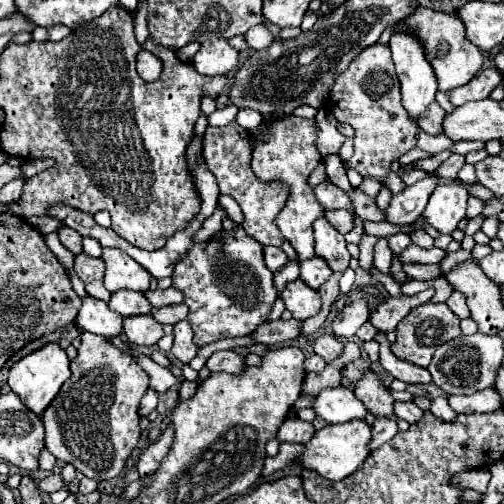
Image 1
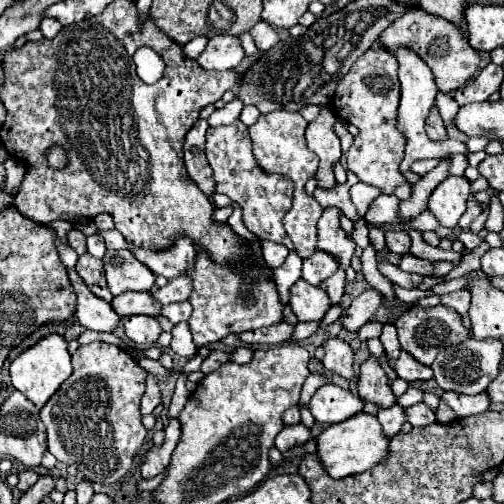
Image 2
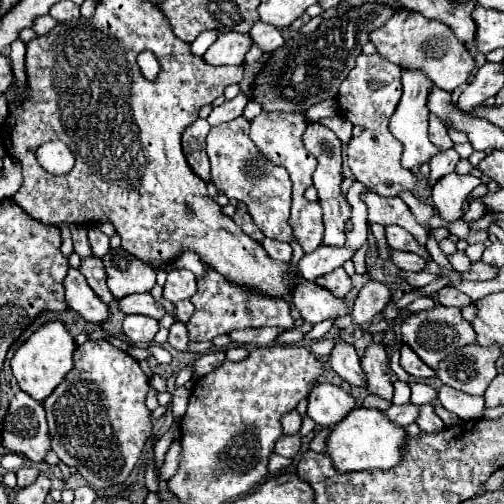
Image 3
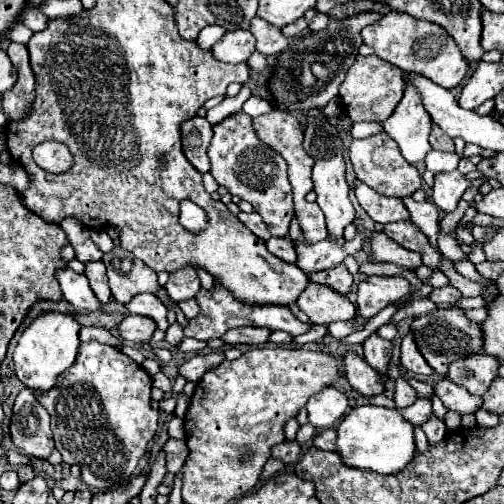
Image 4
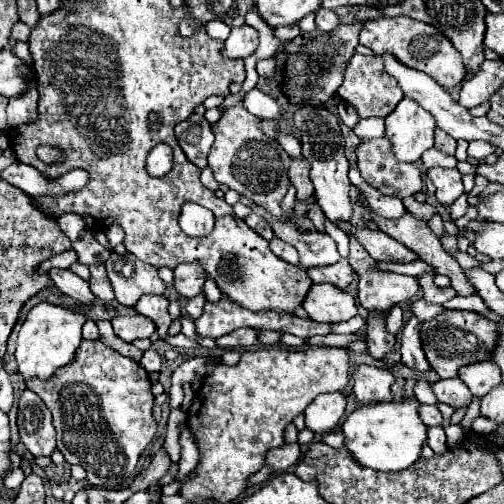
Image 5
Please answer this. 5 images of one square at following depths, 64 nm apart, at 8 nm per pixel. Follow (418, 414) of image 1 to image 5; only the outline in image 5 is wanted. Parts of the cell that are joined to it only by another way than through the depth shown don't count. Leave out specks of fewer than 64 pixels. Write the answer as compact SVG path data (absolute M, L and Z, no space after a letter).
M440 426L436 428L430 428L430 434L428 434L428 446L436 452L436 454L446 454L450 448L446 444L446 434Z

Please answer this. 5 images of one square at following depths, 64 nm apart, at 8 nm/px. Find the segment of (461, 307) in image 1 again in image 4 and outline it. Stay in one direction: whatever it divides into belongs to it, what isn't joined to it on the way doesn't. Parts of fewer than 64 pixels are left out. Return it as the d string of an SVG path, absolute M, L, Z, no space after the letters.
M444 286L444 288L434 288L428 298L434 304L454 304L460 296L462 296L460 290L456 290L454 286Z

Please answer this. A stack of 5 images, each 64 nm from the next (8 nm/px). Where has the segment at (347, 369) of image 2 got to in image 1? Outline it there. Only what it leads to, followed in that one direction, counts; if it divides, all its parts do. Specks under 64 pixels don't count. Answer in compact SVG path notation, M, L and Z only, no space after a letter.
M324 334L324 336L316 338L316 342L314 342L314 352L320 354L326 360L326 364L338 360L342 356L342 350L344 350L344 344L340 340L336 340L336 336L332 336L332 334Z

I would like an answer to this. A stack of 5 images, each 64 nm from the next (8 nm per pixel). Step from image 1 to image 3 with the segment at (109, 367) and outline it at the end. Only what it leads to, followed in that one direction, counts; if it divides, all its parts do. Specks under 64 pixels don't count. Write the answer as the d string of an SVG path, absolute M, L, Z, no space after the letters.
M84 342L76 350L74 370L64 378L64 384L58 384L56 390L44 400L52 450L64 464L78 468L82 478L94 490L120 486L132 474L146 440L152 436L152 412L144 404L148 390L150 380L132 356L114 348L110 342Z

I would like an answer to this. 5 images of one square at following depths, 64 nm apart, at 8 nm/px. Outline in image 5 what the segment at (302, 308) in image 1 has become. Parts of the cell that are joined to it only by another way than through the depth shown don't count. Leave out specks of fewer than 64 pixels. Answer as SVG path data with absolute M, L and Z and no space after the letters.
M314 284L302 306L316 322L336 324L358 314L356 300L332 284Z

